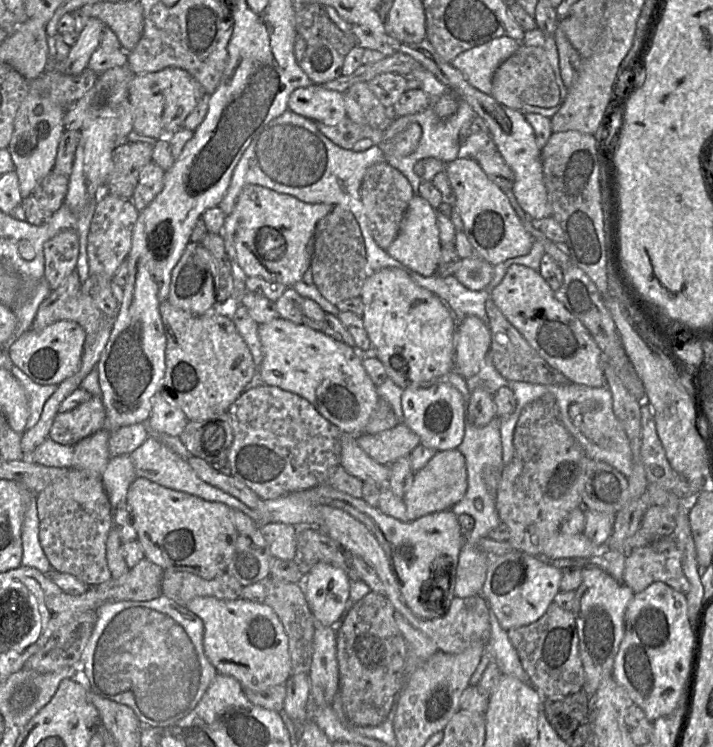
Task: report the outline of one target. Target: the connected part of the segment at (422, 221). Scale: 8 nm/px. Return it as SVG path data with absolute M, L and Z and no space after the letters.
M413 196L401 222L399 232L386 252L392 258L424 277L436 273L441 253L437 210L427 200L420 196Z

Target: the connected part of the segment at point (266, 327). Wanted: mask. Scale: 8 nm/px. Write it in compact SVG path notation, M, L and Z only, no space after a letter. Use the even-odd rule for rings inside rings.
M275 318L259 324L263 360L257 370L266 385L277 386L309 401L343 435L358 436L379 399L377 386L364 370L360 351L304 324Z

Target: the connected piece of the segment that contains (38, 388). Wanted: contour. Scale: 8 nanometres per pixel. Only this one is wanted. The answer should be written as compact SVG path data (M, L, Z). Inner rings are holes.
M16 365L10 371L25 388L30 404L30 415L26 424L26 430L33 428L42 415L47 400L56 392L59 385L42 385L33 381Z

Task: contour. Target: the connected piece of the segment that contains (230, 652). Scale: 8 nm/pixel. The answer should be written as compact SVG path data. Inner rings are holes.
M196 597L186 608L197 615L204 625L203 649L217 673L232 676L243 689L260 691L277 685L284 685L291 675L288 651L288 637L274 611L266 604L238 598L219 600L214 597Z

